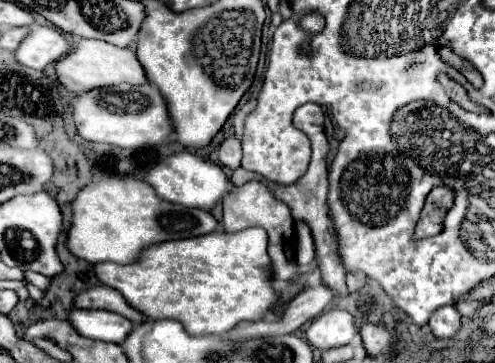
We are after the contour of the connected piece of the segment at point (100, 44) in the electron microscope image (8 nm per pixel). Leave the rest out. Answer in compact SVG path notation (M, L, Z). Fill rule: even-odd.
M76 39L74 49L54 63L54 71L58 83L72 93L82 93L82 89L108 87L118 83L132 83L132 85L146 83L142 65L138 63L136 55L130 49L120 49L98 39Z

